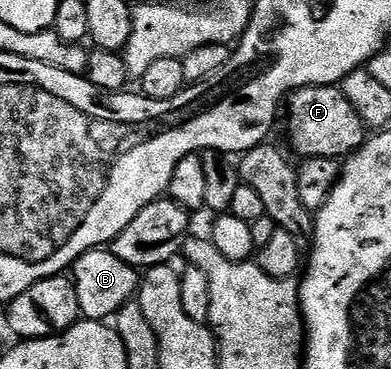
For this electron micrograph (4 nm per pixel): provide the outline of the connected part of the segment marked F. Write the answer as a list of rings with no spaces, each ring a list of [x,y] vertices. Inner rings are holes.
[[[342,86],[302,87],[292,91],[285,103],[287,131],[299,157],[342,160],[359,150],[369,138],[369,128],[350,103]]]

